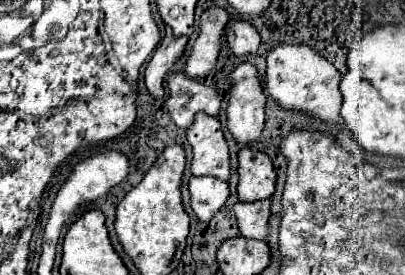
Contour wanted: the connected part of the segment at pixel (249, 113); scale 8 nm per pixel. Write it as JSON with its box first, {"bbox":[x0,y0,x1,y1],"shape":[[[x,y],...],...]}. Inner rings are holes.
{"bbox":[227,63,265,145],"shape":[[[241,63],[233,73],[233,89],[227,105],[227,127],[235,141],[249,145],[257,141],[265,129],[265,103],[257,69],[251,63]]]}

